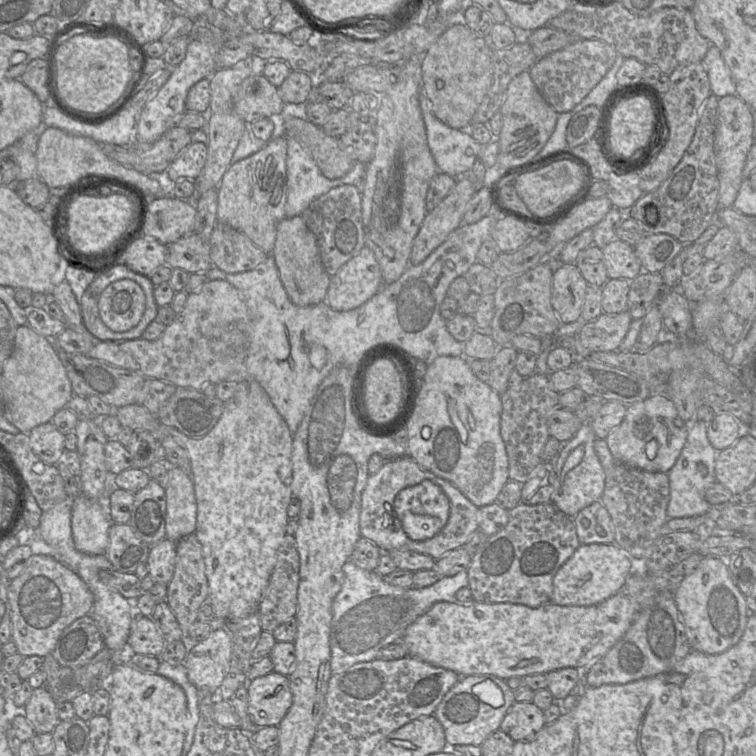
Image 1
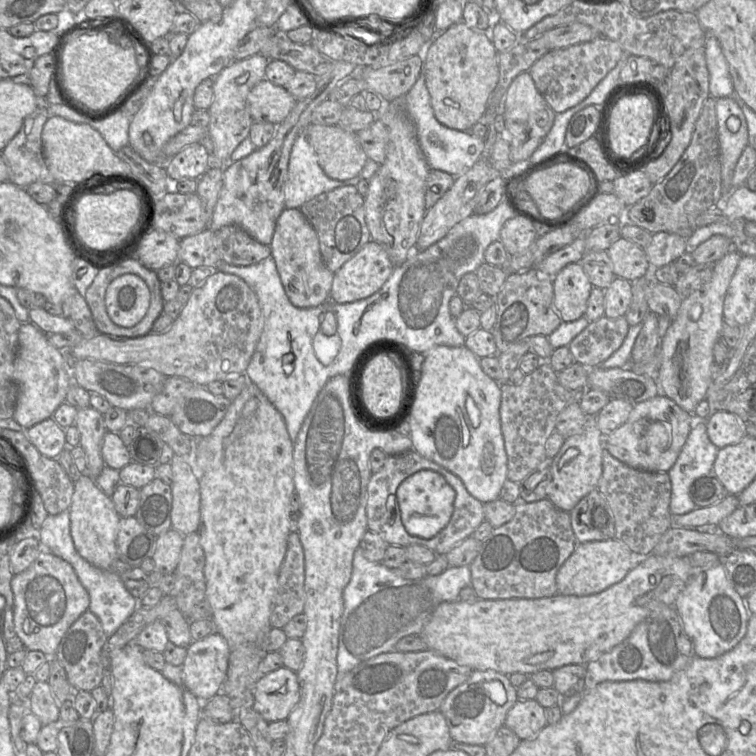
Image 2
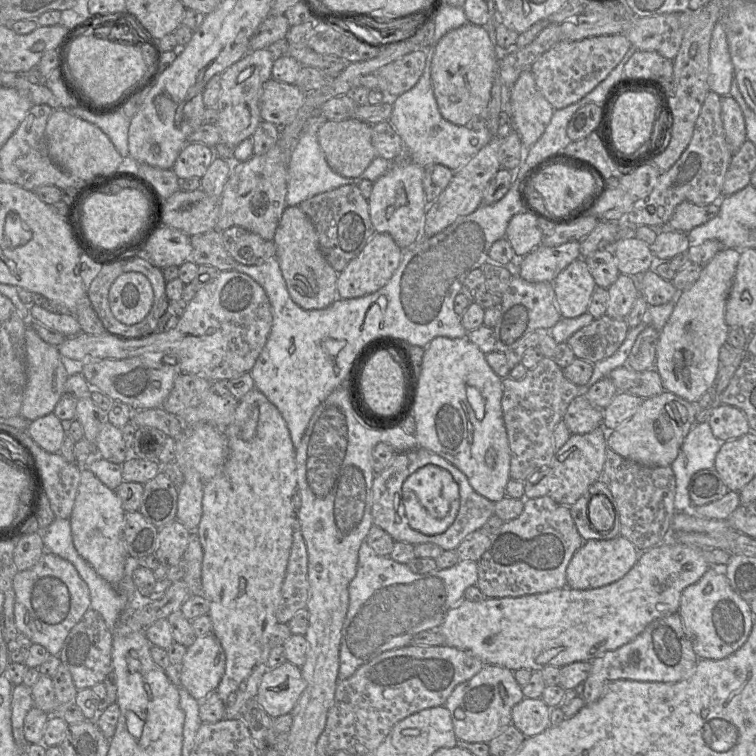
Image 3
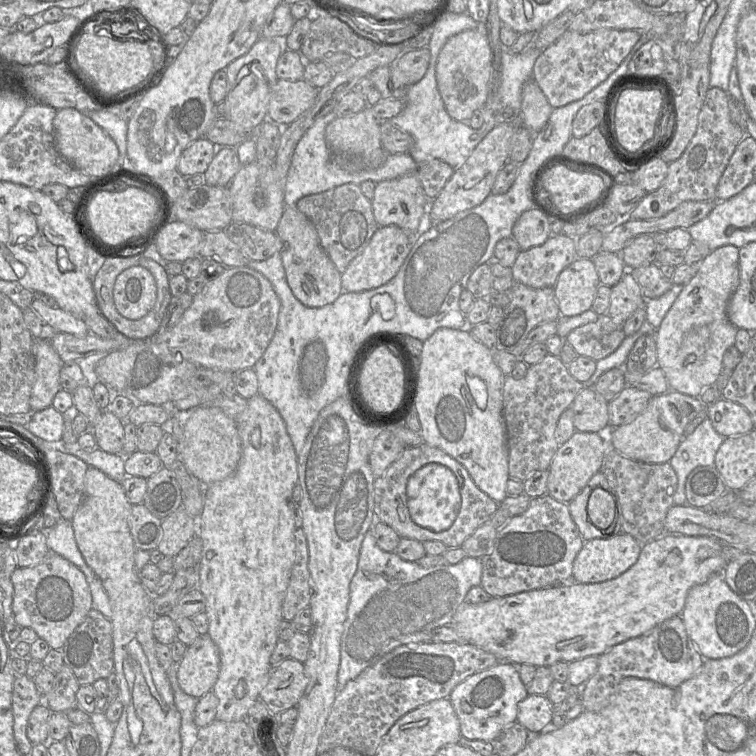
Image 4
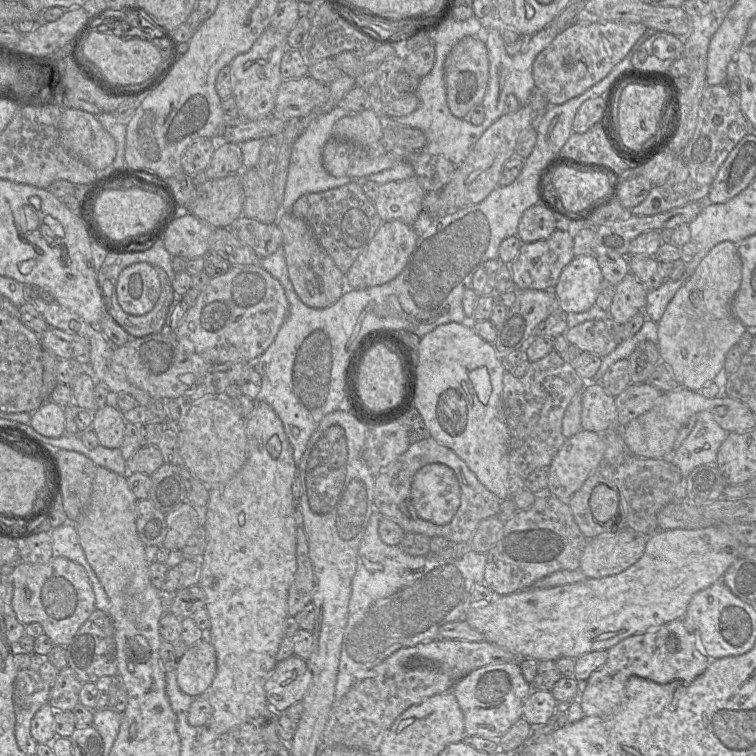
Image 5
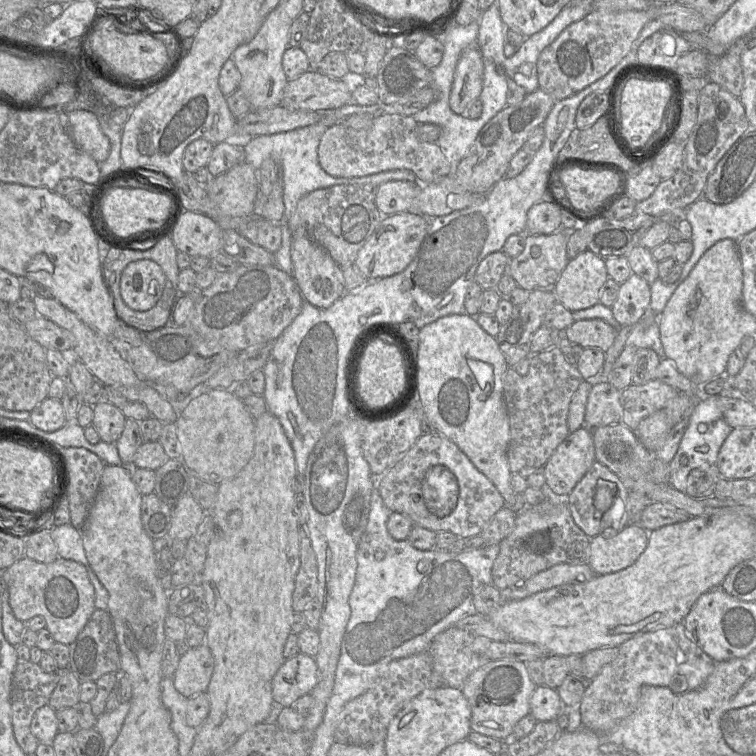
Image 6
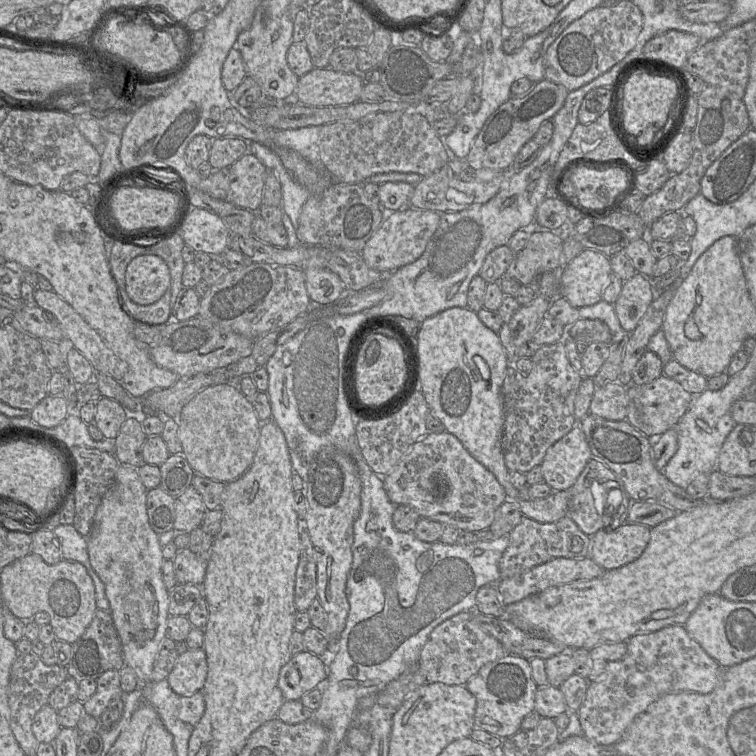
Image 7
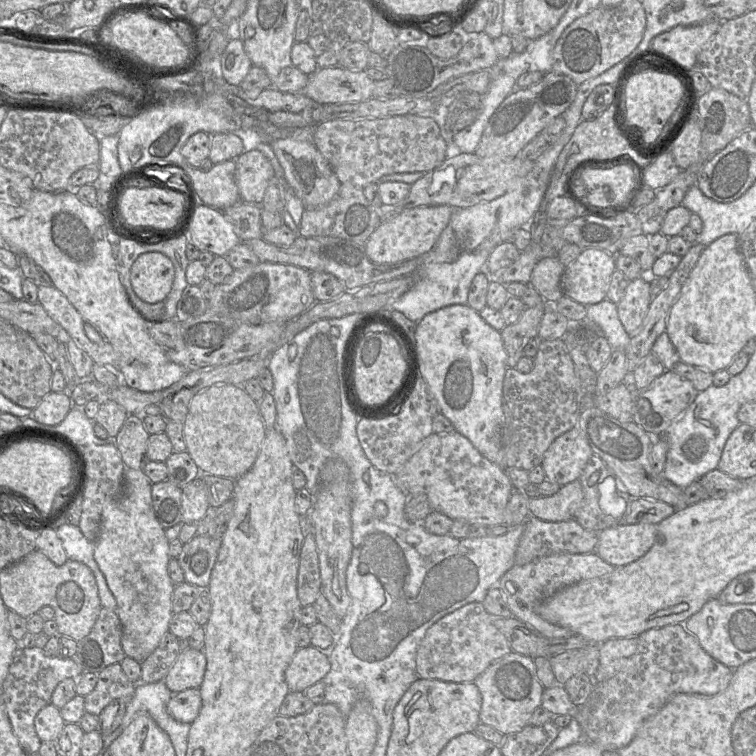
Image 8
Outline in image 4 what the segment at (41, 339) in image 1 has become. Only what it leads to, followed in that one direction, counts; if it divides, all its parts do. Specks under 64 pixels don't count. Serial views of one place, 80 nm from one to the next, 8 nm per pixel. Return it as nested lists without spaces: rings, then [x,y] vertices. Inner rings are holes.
[[[35,339],[32,350],[35,357],[35,383],[29,403],[31,411],[37,412],[51,406],[56,393],[62,389],[60,371],[64,362],[50,341]]]

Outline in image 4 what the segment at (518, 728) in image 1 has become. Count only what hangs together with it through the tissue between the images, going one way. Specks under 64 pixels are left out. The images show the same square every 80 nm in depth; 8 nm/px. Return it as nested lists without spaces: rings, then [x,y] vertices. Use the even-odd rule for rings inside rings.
[[[528,694],[518,704],[517,721],[531,735],[539,734],[550,728],[553,716],[553,703],[547,695]]]

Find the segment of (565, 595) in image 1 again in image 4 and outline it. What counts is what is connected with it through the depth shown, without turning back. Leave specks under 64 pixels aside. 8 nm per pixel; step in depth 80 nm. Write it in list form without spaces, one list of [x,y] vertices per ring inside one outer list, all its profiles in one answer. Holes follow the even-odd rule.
[[[627,533],[585,541],[573,563],[572,581],[598,583],[616,578],[637,562],[642,546]]]

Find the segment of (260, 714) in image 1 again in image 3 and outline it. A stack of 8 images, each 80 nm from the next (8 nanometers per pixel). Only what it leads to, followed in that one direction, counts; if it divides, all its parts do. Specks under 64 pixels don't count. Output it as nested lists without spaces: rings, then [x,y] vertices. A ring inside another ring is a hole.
[[[286,661],[276,668],[267,669],[261,678],[255,698],[270,717],[276,718],[292,712],[305,688],[306,681],[301,668]]]

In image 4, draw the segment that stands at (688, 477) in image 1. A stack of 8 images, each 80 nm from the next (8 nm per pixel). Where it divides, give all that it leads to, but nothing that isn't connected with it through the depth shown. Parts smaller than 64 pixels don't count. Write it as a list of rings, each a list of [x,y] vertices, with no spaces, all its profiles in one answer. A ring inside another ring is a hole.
[[[708,417],[690,435],[683,437],[669,461],[678,478],[674,494],[675,505],[687,504],[685,485],[688,475],[697,467],[714,465],[716,453],[724,439],[714,429]]]

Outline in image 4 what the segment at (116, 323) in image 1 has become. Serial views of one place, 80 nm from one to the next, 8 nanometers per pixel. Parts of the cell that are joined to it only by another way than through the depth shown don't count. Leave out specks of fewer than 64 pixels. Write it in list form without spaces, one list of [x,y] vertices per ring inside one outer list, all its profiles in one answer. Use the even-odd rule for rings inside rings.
[[[132,266],[121,272],[114,283],[113,299],[119,314],[128,320],[139,320],[156,303],[156,282],[146,268]]]

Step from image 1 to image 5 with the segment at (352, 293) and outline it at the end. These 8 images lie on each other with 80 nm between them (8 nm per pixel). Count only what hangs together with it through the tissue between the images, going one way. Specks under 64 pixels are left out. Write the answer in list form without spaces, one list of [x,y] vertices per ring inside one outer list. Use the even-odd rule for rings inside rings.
[[[399,220],[382,222],[375,235],[358,255],[350,269],[345,274],[347,288],[367,289],[383,285],[396,278],[408,263],[418,238],[418,233],[413,225],[408,225]]]

